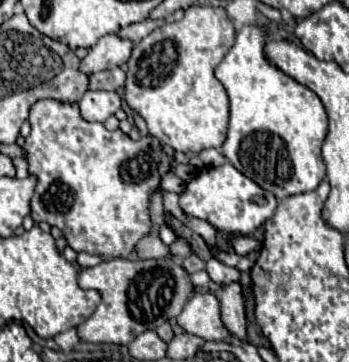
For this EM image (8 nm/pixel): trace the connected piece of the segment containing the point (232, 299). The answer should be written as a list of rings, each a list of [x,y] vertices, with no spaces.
[[[239,283],[223,285],[217,297],[221,303],[221,317],[223,317],[225,327],[231,331],[233,337],[245,339],[247,319],[245,319],[245,299],[241,293],[241,285]]]

